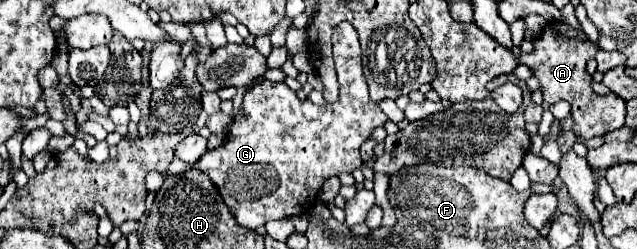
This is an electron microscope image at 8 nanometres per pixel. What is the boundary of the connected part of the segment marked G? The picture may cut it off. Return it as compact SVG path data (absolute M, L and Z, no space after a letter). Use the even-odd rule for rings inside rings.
M347 21L339 23L333 29L333 59L339 77L339 101L325 103L319 107L313 105L309 99L301 101L295 95L295 91L291 91L285 83L263 79L245 95L243 115L235 117L227 143L213 151L207 151L197 163L193 163L193 169L199 169L215 183L223 201L229 205L231 213L235 215L241 227L257 229L271 219L305 215L317 201L319 189L325 183L325 179L335 177L339 173L353 173L361 167L363 161L359 155L359 147L371 137L371 131L375 127L385 125L385 113L379 109L377 103L369 99L361 67L359 37L355 27Z

